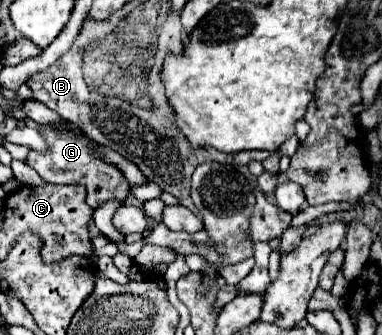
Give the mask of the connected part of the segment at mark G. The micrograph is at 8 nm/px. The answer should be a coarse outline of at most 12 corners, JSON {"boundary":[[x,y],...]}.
{"boundary":[[40,125],[48,151],[26,157],[46,183],[82,183],[92,209],[130,185],[80,129]]}

